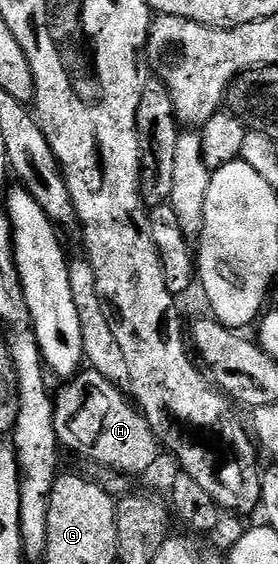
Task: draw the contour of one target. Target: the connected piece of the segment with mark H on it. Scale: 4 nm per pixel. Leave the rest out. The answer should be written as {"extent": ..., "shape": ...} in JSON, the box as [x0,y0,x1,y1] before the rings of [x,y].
{"extent":[54,368,160,476],"shape":[[[86,368],[75,374],[63,386],[66,387],[59,394],[57,391],[54,398],[54,423],[56,424],[58,441],[65,449],[67,446],[68,449],[83,454],[88,461],[99,462],[100,465],[106,466],[102,468],[107,471],[127,476],[142,474],[157,464],[158,450],[160,451],[157,436],[152,432],[142,411],[115,383],[104,380],[104,376],[100,376],[100,372]]]}

